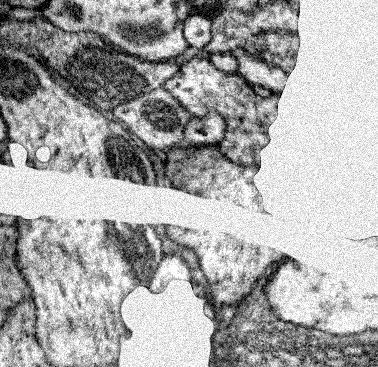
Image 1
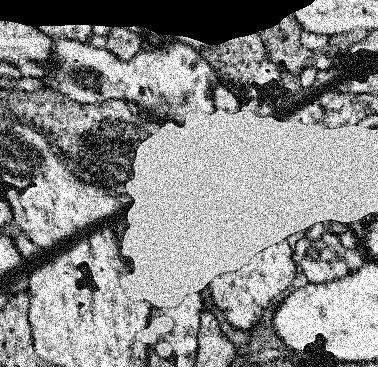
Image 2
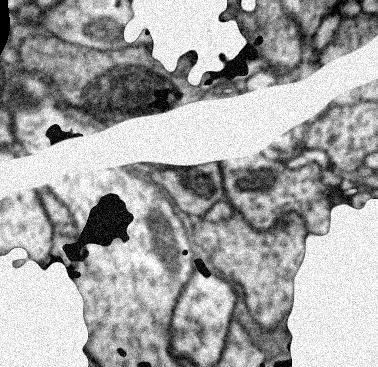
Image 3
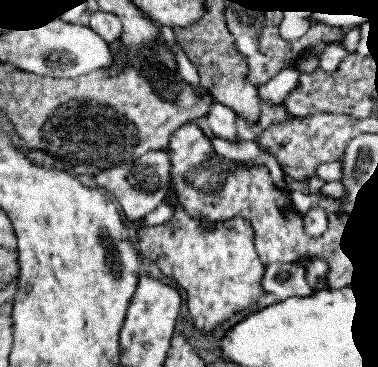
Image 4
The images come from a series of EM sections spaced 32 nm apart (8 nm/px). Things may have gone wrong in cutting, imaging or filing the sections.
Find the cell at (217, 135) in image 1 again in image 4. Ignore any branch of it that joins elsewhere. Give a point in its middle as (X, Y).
(162, 215)

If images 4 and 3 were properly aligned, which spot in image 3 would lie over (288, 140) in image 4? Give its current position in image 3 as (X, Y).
(338, 133)

